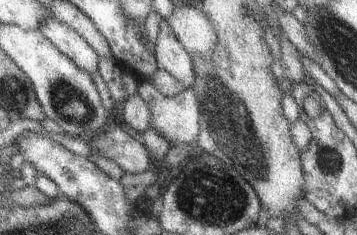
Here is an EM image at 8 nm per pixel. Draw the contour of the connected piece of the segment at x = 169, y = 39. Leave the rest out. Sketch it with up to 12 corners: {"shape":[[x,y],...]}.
{"shape":[[160,22],[153,52],[157,69],[194,83],[192,56],[170,24]]}

